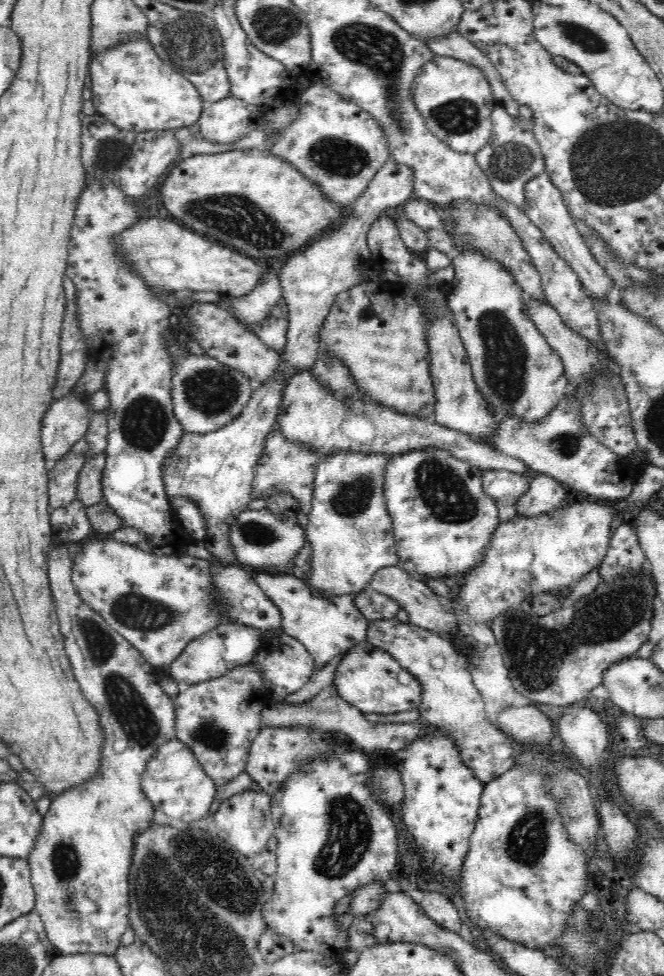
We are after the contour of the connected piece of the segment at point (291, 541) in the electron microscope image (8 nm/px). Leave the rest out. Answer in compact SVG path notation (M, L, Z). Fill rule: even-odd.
M270 509L246 510L238 516L229 533L232 550L239 564L251 569L265 567L282 569L293 564L294 558L306 544L307 532L297 522L297 518L281 518Z

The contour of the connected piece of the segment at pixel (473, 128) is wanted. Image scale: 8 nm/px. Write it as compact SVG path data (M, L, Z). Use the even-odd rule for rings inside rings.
M434 56L420 68L412 84L412 97L430 132L452 150L475 155L488 144L493 127L492 112L499 104L479 68L451 56Z

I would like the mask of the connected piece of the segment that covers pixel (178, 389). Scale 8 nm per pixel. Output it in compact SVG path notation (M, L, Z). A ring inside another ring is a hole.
M190 354L178 360L171 383L173 411L185 433L202 434L222 428L242 412L253 395L250 379L244 373L208 355Z

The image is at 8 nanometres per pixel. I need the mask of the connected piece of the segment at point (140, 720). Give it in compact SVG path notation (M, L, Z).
M76 542L52 544L48 548L48 579L57 606L59 631L75 679L84 698L98 711L100 727L105 735L100 752L100 772L94 778L53 797L27 861L35 890L35 909L43 920L48 943L56 948L58 954L115 955L129 925L129 866L135 848L135 834L149 827L155 811L142 790L141 776L158 747L177 738L176 713L170 696L162 690L158 678L153 676L155 668L96 611L87 608L76 593L71 579L71 554L78 548L79 543Z

